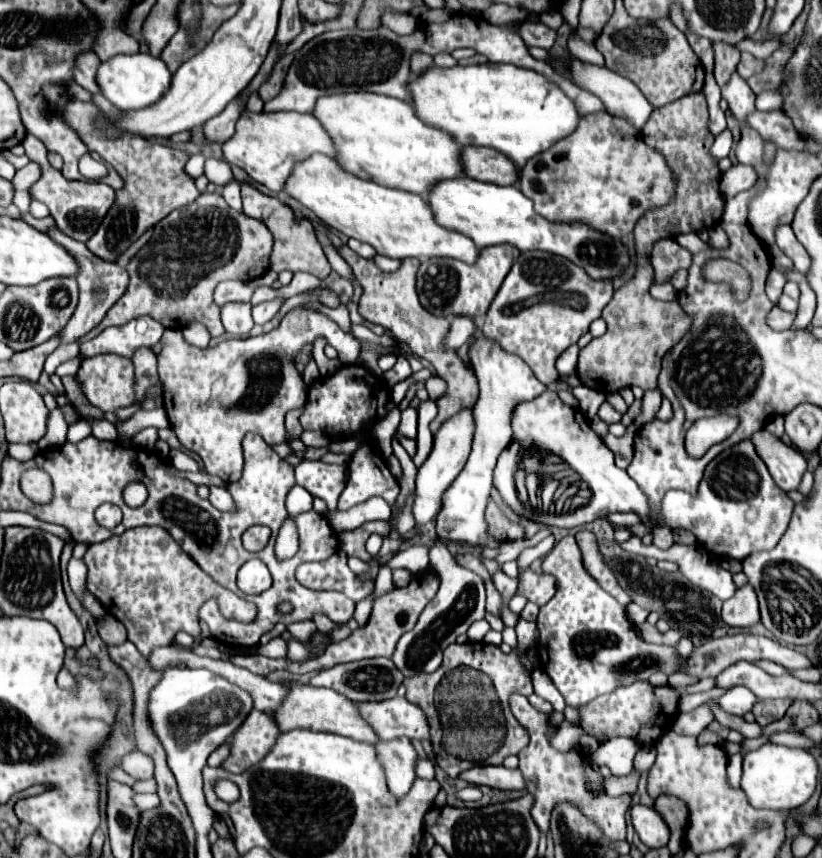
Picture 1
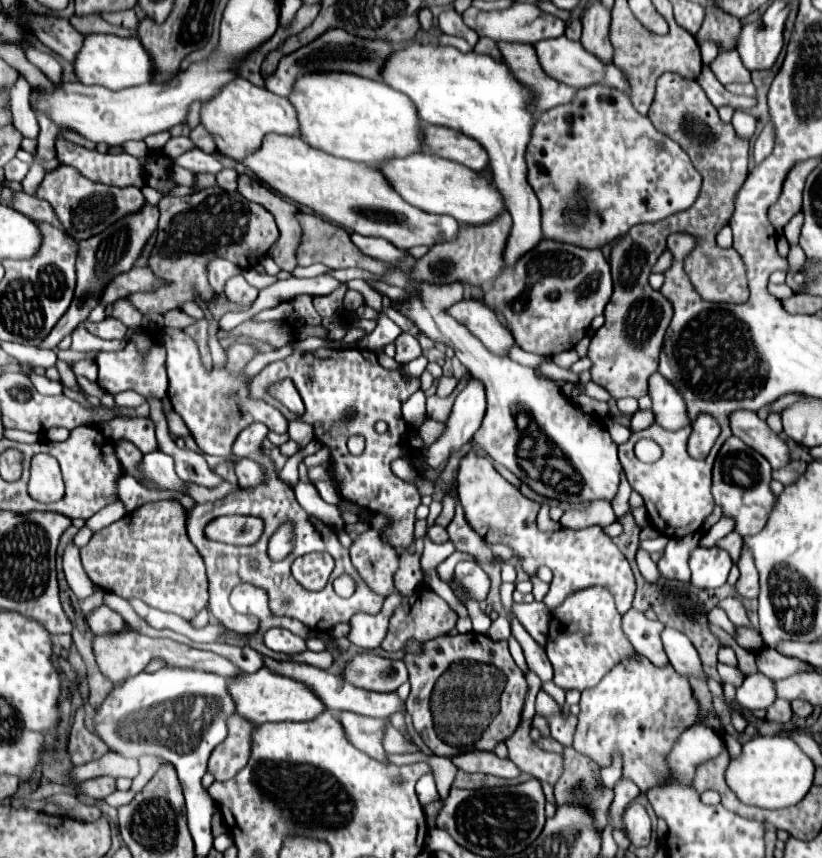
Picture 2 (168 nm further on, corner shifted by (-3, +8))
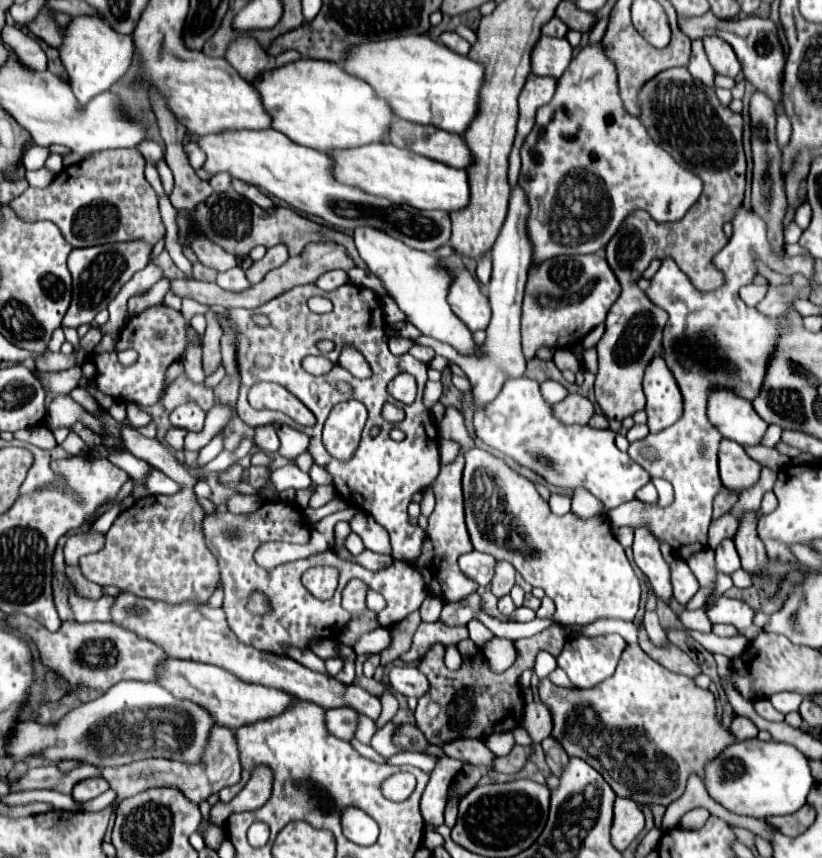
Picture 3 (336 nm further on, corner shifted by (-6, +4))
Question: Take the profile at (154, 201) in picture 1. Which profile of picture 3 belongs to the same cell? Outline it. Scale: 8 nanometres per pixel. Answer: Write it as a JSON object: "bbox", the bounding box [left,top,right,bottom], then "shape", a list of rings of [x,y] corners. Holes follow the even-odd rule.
{"bbox":[63,242,151,328],"shape":[[[119,242],[119,244],[103,244],[91,248],[77,248],[69,254],[67,266],[73,276],[73,300],[65,314],[63,326],[77,328],[83,322],[93,322],[95,314],[117,296],[121,286],[131,280],[137,270],[143,270],[149,264],[151,246],[145,242]]]}

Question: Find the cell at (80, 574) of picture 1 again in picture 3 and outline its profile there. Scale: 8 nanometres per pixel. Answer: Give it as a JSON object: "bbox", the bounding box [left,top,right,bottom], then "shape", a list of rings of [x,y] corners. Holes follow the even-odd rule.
{"bbox":[91,502,123,532],"shape":[[[117,502],[117,504],[113,504],[93,526],[91,526],[91,530],[95,530],[95,532],[107,532],[109,528],[111,528],[111,524],[113,524],[113,520],[117,518],[117,514],[121,512],[121,508],[123,508],[123,502]]]}

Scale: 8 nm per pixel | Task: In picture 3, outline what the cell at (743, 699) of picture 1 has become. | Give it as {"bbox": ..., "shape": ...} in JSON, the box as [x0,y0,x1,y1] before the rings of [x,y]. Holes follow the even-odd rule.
{"bbox":[769,692,803,714],"shape":[[[781,692],[781,694],[773,694],[773,698],[769,698],[769,700],[779,712],[789,714],[789,712],[797,712],[799,710],[799,704],[801,704],[803,696],[797,694],[797,692]]]}

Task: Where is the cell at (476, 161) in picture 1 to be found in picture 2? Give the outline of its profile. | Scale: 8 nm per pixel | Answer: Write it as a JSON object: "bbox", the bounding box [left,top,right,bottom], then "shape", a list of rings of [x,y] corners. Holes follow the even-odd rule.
{"bbox":[426,126,490,172],"shape":[[[426,126],[426,146],[430,148],[430,152],[468,166],[474,172],[486,172],[486,168],[490,166],[490,158],[484,146],[458,130],[444,126]]]}

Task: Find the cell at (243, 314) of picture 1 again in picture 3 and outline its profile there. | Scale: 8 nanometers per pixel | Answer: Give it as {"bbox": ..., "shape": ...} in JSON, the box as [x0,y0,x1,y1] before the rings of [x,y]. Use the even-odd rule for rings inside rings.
{"bbox":[215,266,251,292],"shape":[[[235,266],[235,268],[231,268],[231,270],[225,270],[225,272],[219,272],[215,282],[217,282],[221,288],[231,290],[231,292],[241,292],[241,290],[247,290],[247,288],[251,286],[249,280],[245,278],[245,272],[243,272],[239,266]]]}

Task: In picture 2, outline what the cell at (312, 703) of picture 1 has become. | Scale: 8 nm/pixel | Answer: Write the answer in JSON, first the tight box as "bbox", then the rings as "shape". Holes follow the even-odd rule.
{"bbox":[230,666,326,724],"shape":[[[266,666],[254,674],[246,674],[242,682],[230,682],[230,694],[234,694],[236,712],[254,724],[282,722],[282,720],[306,722],[326,712],[324,702],[318,698],[318,694],[310,686],[294,678],[288,678],[284,674],[278,674],[274,670],[268,670]]]}

